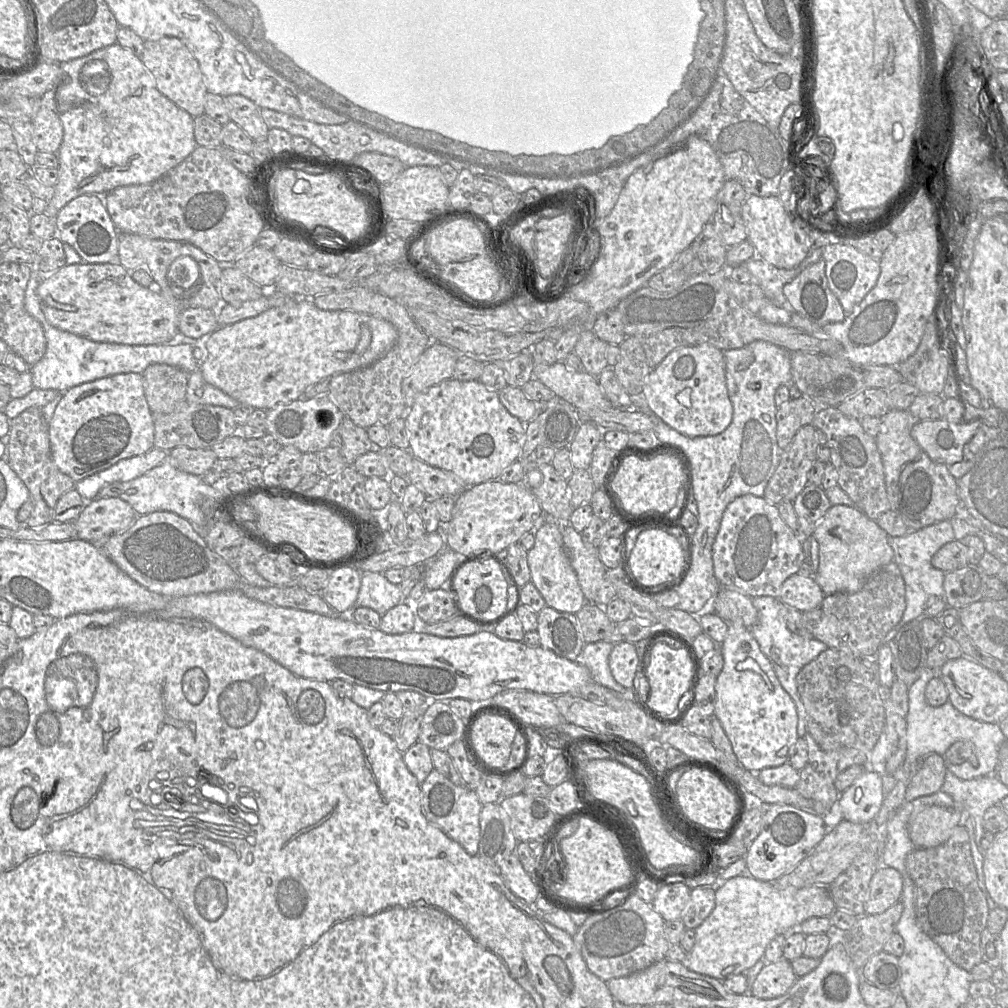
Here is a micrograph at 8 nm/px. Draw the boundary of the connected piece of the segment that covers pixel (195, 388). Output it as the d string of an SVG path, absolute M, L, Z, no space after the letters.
M199 367L189 374L186 401L189 403L222 406L232 410L241 405L240 402L221 389L207 383Z

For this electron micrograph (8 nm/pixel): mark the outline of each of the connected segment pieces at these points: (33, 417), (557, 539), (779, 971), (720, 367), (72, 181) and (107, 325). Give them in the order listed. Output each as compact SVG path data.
M30 407L10 421L10 430L6 437L5 459L17 476L26 485L34 508L25 525L30 528L41 527L53 521L58 499L67 491L75 488L76 482L62 473L52 459L48 424L41 409Z
M554 521L539 523L534 530L534 537L533 547L527 551L531 582L543 597L546 606L559 612L576 614L586 603L586 599L567 556L558 524Z
M782 957L764 965L748 993L761 999L777 998L784 995L797 979L791 962Z
M708 344L678 347L651 369L642 391L647 408L665 424L686 436L720 434L733 417L725 373L722 350Z
M116 42L105 48L93 51L84 57L60 63L60 65L61 75L52 88L52 94L56 102L56 111L63 125L63 140L57 152L59 160L58 181L54 185L54 195L45 210L45 213L53 218L69 201L78 196L84 194L107 194L118 187L154 182L183 162L198 146L194 137L194 118L158 90L151 72L131 50L122 47Z
M66 264L43 277L37 288L37 296L41 310L51 325L95 342L128 345L164 344L172 341L180 333L179 311L156 290L156 283L154 289L140 285L121 264Z

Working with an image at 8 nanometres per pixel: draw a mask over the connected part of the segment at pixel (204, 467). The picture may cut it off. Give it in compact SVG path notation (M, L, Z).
M178 446L168 451L168 460L179 470L203 476L211 470L218 459L215 452L209 449Z

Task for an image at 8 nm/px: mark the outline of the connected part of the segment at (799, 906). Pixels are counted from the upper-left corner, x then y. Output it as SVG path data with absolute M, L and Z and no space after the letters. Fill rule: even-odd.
M736 876L727 880L722 885L718 885L715 891L715 907L710 915L695 929L695 944L689 953L686 953L683 963L688 969L699 974L716 978L720 981L726 978L732 977L737 974L745 974L745 972L754 966L758 960L764 955L765 949L773 938L777 935L783 934L786 930L794 925L801 925L803 921L811 917L830 917L836 910L836 906L832 899L829 885L811 885L803 888L796 887L777 887L775 883L761 881L755 878L749 878L746 876Z

